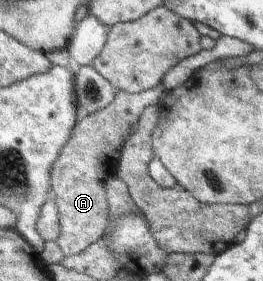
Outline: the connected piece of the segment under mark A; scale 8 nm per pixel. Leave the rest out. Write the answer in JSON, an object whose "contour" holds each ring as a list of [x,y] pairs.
{"contour":[[[161,83],[136,93],[117,89],[110,105],[96,113],[78,117],[51,171],[51,197],[58,208],[60,228],[55,242],[65,256],[84,252],[105,235],[110,217],[105,182],[117,173],[117,156],[123,142],[132,133],[132,125],[139,121],[143,109],[158,105],[169,93]]]}

